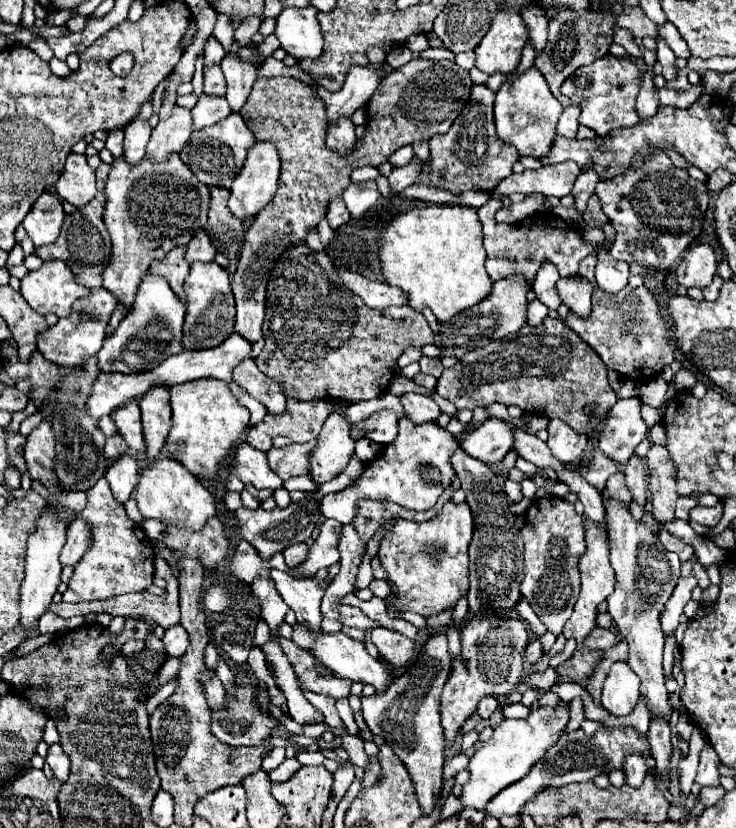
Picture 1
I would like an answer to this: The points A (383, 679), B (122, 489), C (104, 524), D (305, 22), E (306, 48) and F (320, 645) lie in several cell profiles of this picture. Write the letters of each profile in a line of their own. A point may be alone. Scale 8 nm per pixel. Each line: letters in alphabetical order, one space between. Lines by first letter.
A F
B
C
D E

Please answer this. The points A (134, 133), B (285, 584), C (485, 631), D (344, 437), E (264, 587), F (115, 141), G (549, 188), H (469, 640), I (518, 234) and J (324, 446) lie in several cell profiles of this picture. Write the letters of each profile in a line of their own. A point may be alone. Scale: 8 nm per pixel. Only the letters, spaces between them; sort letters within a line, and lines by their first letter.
A
B
C H
D J
E
F
G
I

